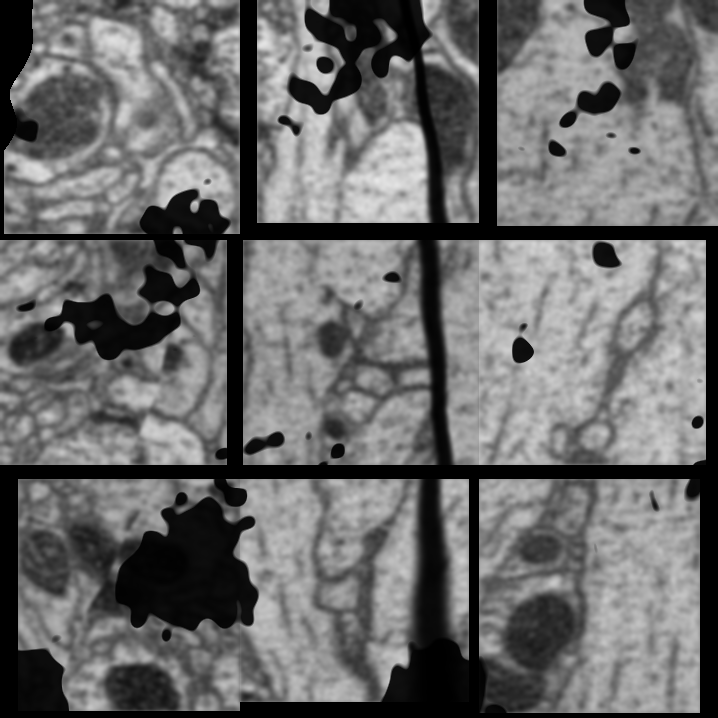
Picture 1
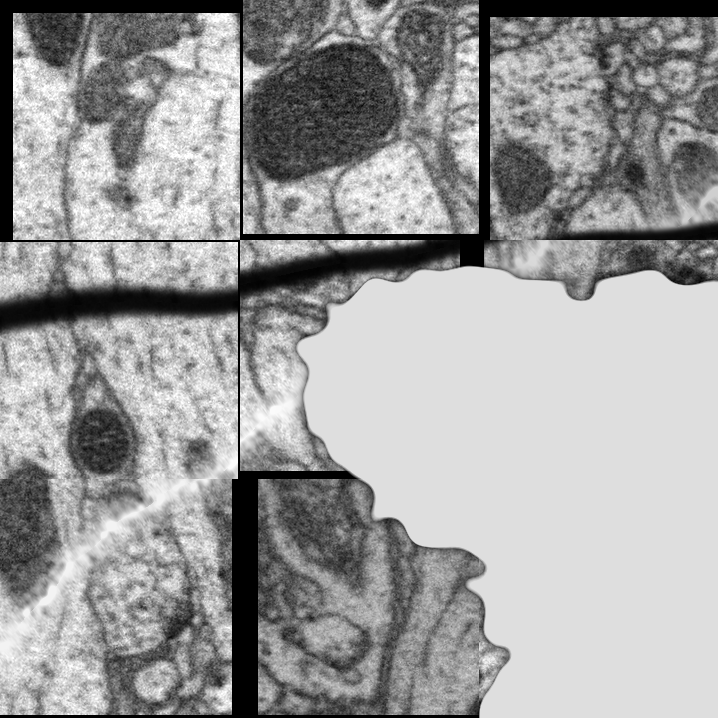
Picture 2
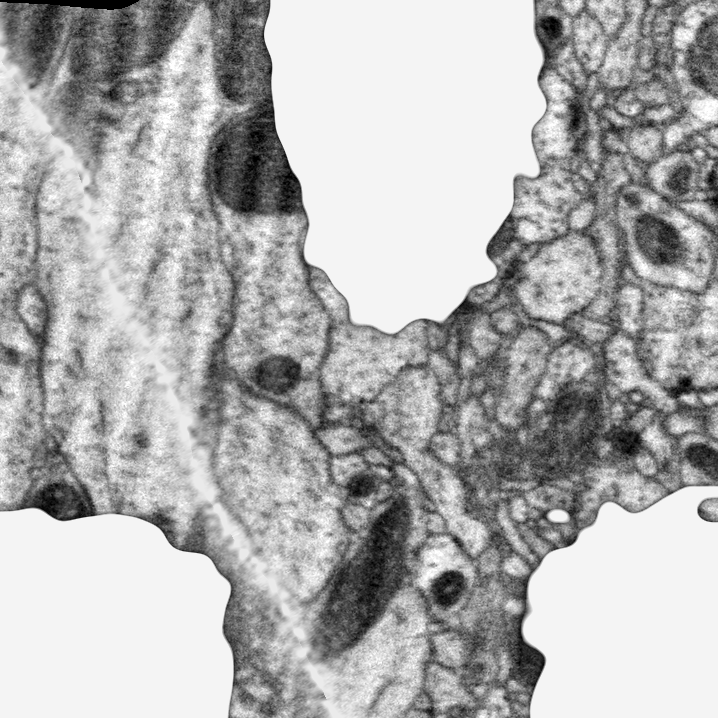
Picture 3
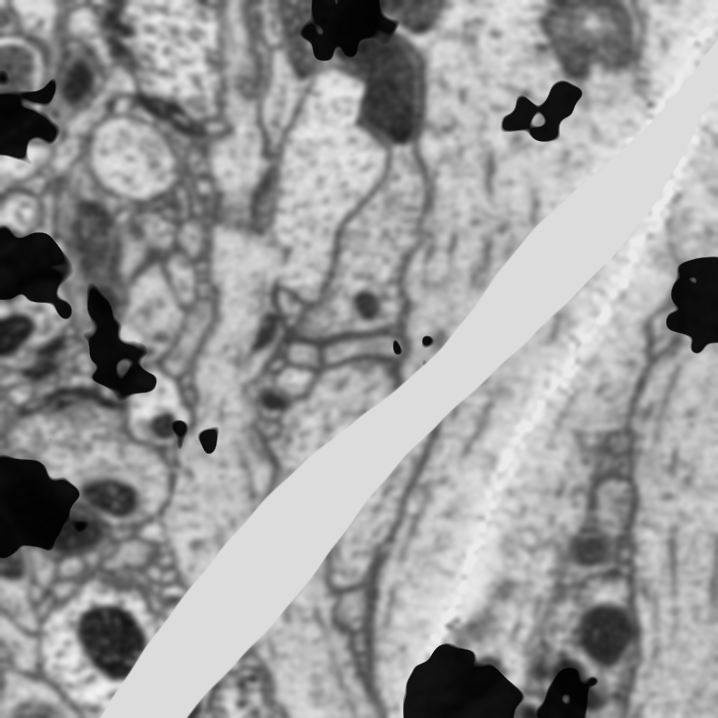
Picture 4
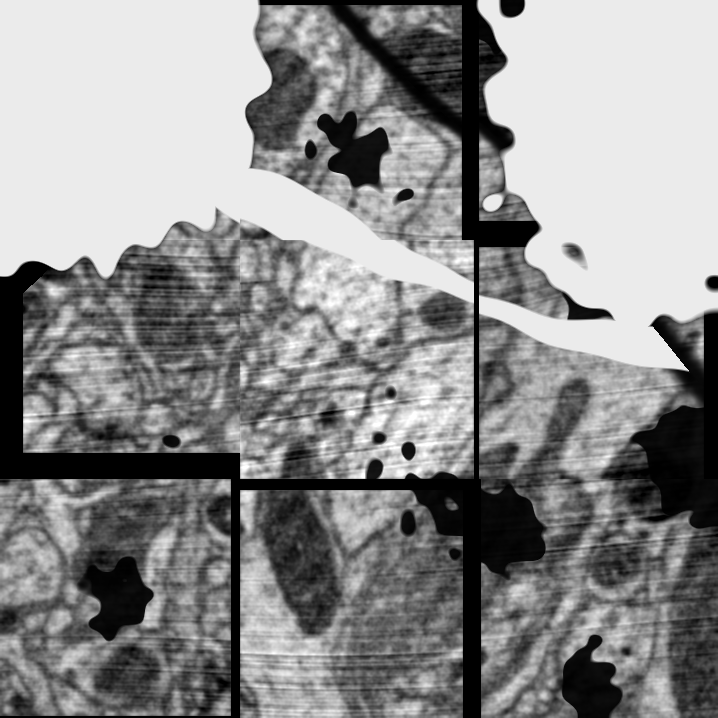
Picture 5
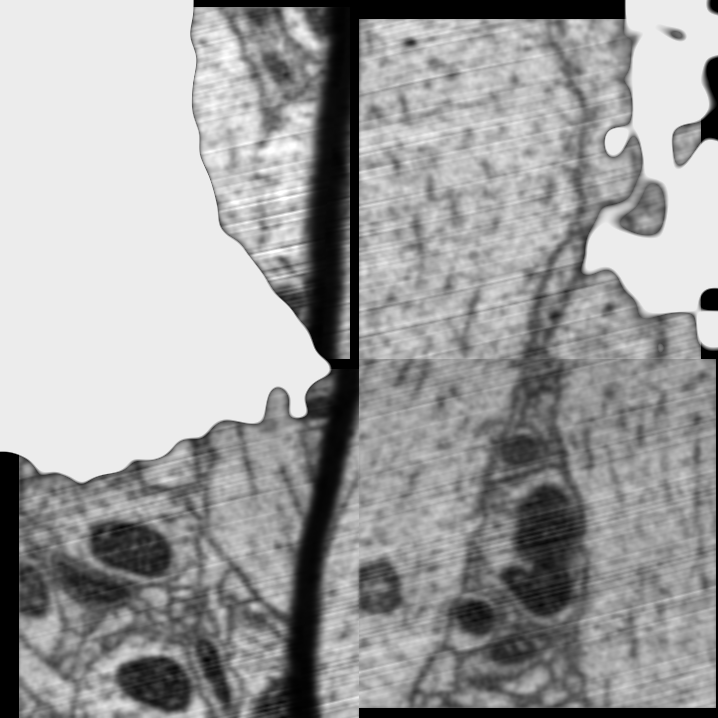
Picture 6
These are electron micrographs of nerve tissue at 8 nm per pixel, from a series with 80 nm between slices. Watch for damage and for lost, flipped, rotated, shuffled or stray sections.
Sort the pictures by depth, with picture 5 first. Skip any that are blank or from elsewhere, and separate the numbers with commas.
5, 3, 2, 4, 1, 6

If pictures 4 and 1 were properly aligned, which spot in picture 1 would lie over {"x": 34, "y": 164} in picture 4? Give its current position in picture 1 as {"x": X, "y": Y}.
{"x": 93, "y": 187}

